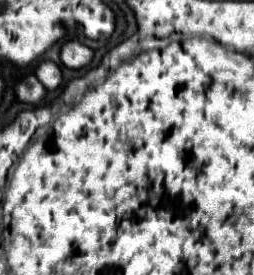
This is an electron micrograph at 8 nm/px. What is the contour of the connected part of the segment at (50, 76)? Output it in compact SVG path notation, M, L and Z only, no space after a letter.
M42 60L36 68L36 76L38 80L50 90L50 92L58 92L62 90L62 84L64 84L64 78L62 78L62 70L50 62L50 60Z

